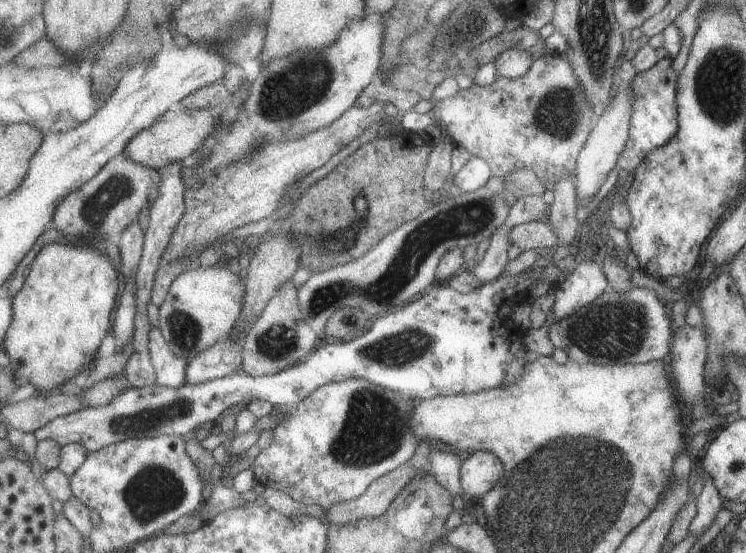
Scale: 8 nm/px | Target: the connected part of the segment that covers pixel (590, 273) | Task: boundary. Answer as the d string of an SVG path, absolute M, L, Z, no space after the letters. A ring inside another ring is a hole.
M578 261L576 269L565 278L564 282L560 282L555 286L555 299L553 306L553 314L555 316L554 322L572 316L580 307L590 304L596 300L602 293L610 288L604 271L594 261Z

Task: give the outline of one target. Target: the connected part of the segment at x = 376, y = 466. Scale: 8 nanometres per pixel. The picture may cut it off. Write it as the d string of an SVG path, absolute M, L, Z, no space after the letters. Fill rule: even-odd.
M368 379L330 383L313 391L312 396L289 410L284 421L273 431L272 444L260 452L251 468L261 488L284 491L307 505L320 505L328 510L337 502L360 498L378 479L410 463L418 452L420 440L411 426L415 408L421 402Z

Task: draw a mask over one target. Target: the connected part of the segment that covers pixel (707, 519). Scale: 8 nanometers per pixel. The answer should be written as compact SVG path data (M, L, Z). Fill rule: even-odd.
M707 475L704 478L702 492L694 499L697 503L697 514L690 524L688 535L700 537L716 520L718 512L724 510L724 504L714 482Z

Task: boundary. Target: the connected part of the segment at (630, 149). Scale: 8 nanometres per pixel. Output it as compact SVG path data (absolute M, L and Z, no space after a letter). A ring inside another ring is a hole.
M664 57L652 68L637 73L632 80L632 108L629 126L629 137L626 146L620 153L618 168L634 171L654 148L665 145L678 130L678 109L676 104L677 76L672 65L673 58Z

